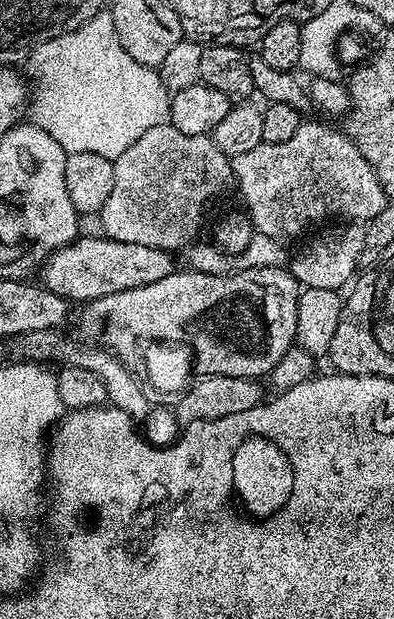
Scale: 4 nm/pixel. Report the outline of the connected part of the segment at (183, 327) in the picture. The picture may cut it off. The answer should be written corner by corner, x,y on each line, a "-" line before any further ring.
285,266
253,267
227,275
180,269
163,280
123,293
92,299
79,311
78,329
85,340
104,346
120,341
116,337
167,336
170,343
188,344
193,353
195,372
202,377
230,376
260,379
267,376
282,357
295,346
296,305
300,284

